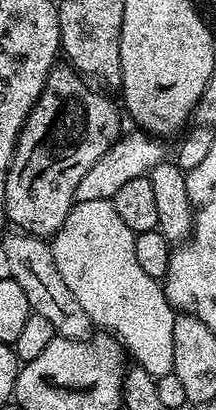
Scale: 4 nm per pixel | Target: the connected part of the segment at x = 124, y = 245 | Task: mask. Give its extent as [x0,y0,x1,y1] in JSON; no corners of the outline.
[50,200,176,375]

